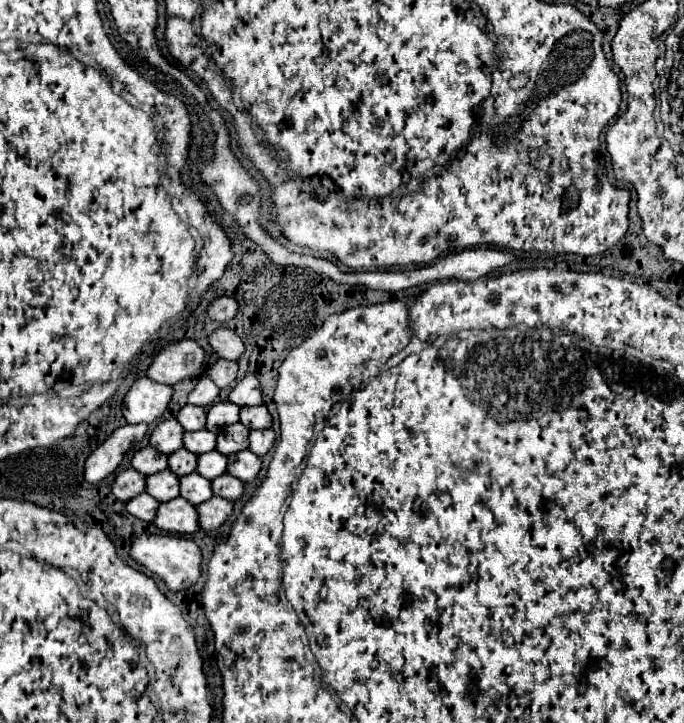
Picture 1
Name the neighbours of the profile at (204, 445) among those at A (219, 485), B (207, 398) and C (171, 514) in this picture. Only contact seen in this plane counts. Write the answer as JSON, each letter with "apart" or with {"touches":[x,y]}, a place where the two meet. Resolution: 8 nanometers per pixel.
{"A":"apart","B":"apart","C":"apart"}

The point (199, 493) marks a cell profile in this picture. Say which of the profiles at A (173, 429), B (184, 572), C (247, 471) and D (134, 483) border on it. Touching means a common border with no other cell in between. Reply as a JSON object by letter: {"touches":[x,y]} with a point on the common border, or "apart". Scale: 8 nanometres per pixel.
{"A":"apart","B":"apart","C":"apart","D":"apart"}

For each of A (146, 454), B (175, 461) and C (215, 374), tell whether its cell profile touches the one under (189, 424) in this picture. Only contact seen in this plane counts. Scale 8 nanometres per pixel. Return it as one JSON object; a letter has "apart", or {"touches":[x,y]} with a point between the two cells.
{"A":"apart","B":"apart","C":"apart"}

